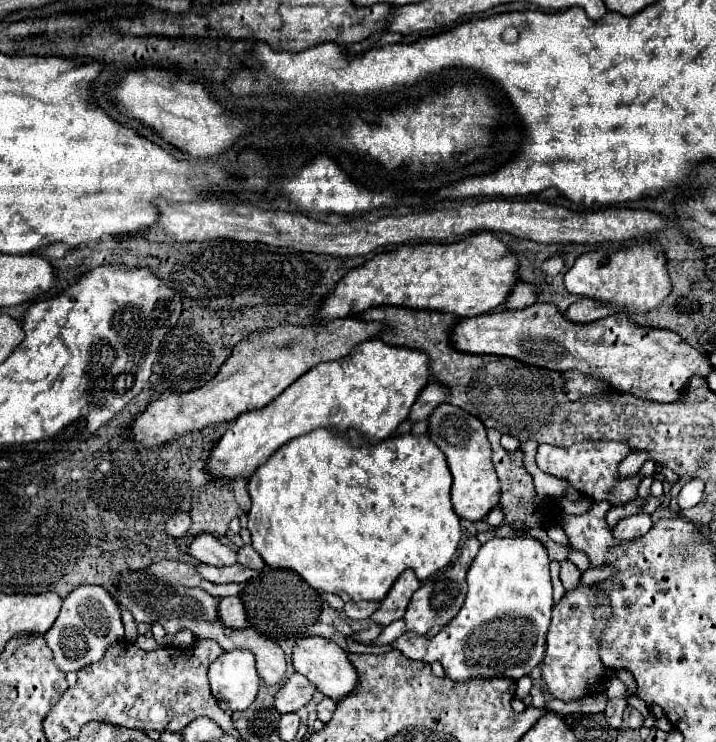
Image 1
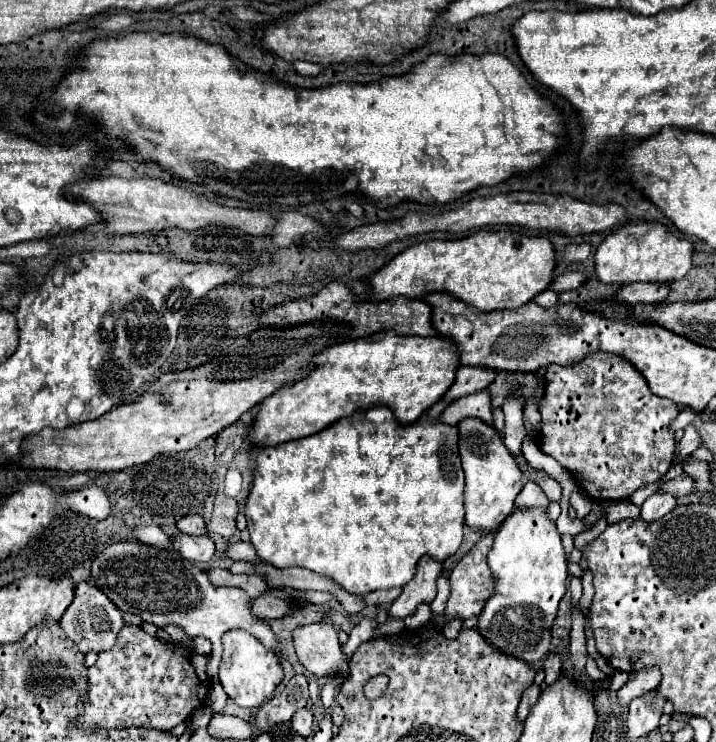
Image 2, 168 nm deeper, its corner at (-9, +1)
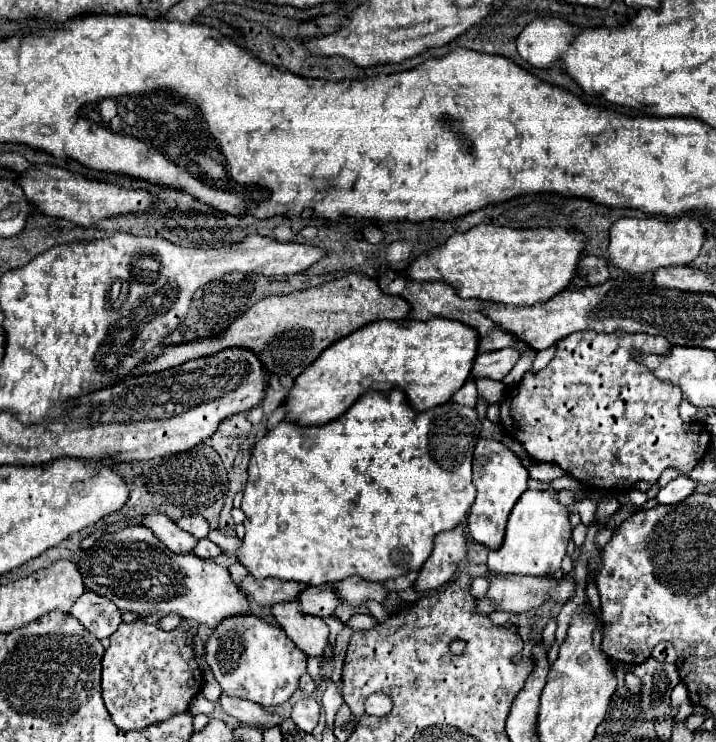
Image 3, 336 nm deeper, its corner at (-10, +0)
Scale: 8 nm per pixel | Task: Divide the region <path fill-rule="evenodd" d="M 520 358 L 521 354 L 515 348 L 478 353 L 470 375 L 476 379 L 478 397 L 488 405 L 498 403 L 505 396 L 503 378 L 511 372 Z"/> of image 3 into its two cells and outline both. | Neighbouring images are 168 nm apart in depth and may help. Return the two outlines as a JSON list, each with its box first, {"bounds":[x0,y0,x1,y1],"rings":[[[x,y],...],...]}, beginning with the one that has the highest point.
[{"bounds":[470,348,521,381],"rings":[[[503,348],[495,352],[478,353],[470,377],[475,379],[486,377],[503,381],[503,378],[511,372],[511,369],[520,358],[521,354],[515,348]]]},{"bounds":[476,378,506,405],"rings":[[[477,378],[476,386],[478,397],[482,398],[488,405],[496,404],[505,396],[506,386],[503,381],[493,380],[492,378]]]}]

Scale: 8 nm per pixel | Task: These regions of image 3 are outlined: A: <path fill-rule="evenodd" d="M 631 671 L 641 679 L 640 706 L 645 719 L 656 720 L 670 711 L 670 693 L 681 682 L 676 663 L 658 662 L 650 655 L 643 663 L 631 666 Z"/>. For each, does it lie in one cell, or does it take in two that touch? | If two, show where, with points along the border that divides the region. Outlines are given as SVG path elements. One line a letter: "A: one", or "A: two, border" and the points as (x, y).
A: one

